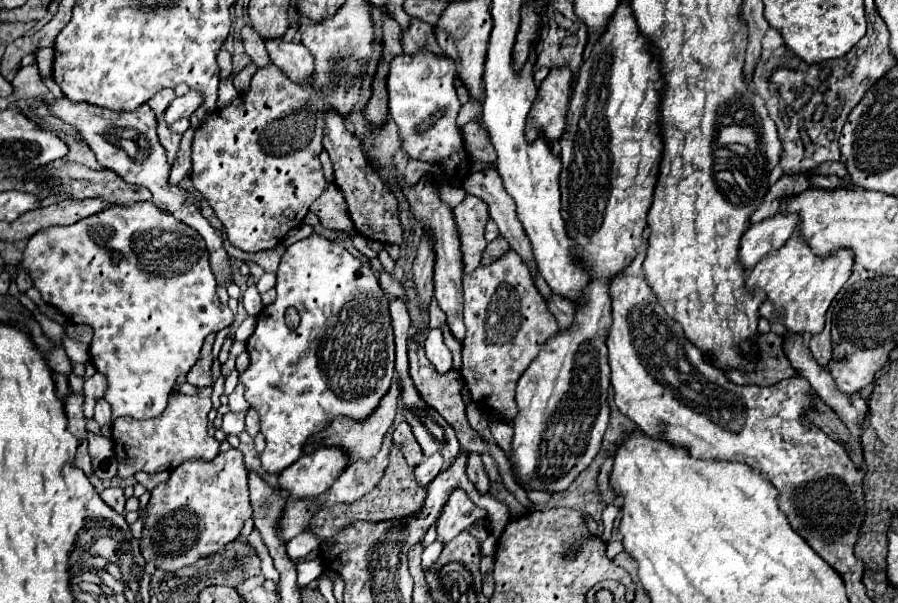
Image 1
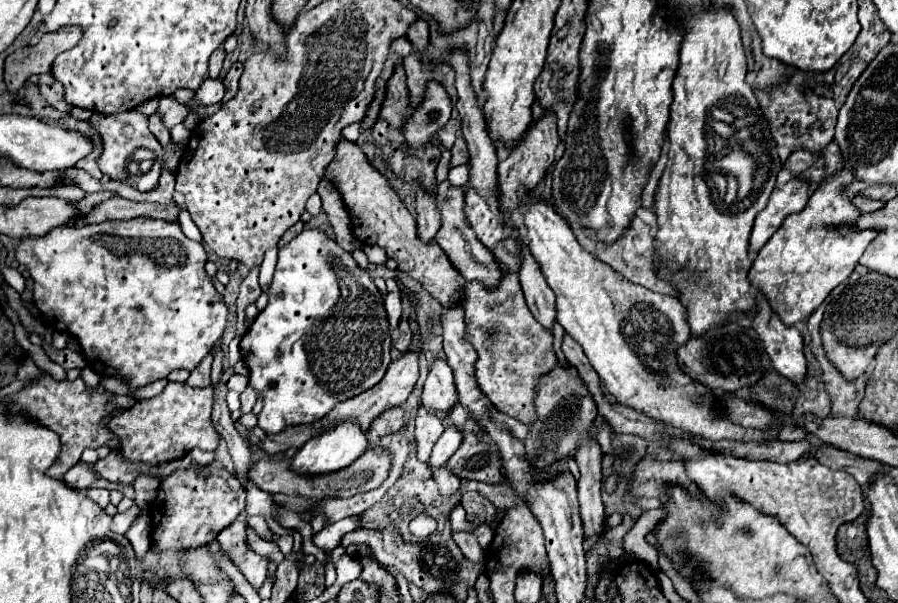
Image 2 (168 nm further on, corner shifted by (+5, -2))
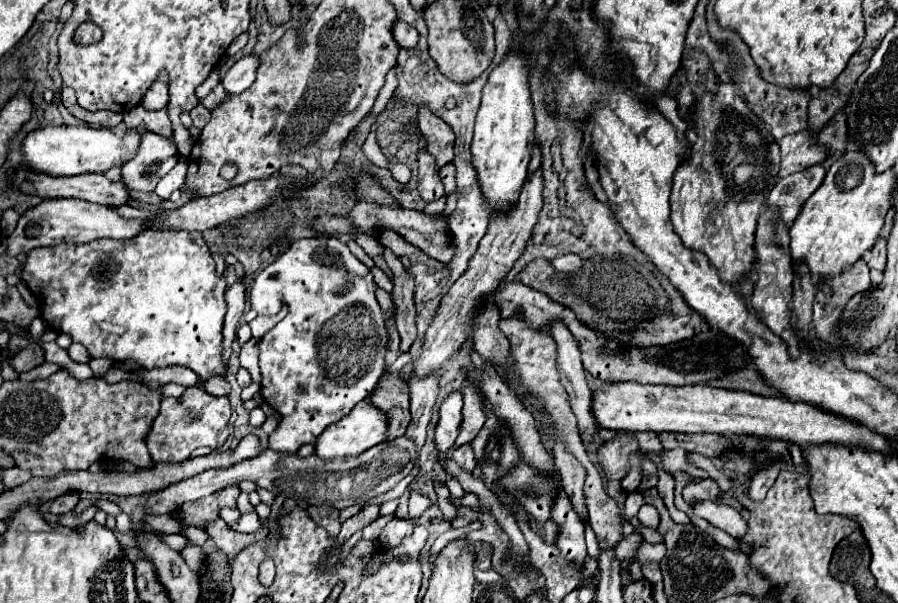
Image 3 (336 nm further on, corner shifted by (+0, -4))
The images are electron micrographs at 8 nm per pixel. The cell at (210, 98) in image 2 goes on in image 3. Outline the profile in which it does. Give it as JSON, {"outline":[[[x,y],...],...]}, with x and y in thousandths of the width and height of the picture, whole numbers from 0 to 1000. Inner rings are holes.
{"outline":[[[269,93],[254,119],[252,129],[247,133],[247,143],[256,156],[267,156],[272,153],[283,133],[285,133],[285,116],[290,109],[290,93]]]}

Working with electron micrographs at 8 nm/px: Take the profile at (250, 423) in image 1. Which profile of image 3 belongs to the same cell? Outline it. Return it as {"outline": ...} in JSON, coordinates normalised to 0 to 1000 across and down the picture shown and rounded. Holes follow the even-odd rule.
{"outline":[[[285,561],[276,564],[276,567],[269,574],[269,580],[267,580],[267,607],[278,617],[281,633],[285,633],[285,637],[290,637],[287,587],[290,587],[290,580],[287,580],[287,564],[285,564]]]}

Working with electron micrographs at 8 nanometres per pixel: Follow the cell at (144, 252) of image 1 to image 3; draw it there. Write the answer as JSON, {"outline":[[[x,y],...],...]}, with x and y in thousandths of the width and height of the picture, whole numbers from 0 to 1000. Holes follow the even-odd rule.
{"outline":[[[163,381],[147,401],[149,408],[143,415],[138,415],[138,405],[134,408],[134,401],[129,401],[131,425],[127,421],[129,415],[107,418],[102,405],[62,405],[33,415],[31,434],[24,448],[24,464],[42,498],[45,527],[58,547],[76,554],[80,567],[89,567],[102,594],[118,590],[127,600],[151,597],[163,614],[198,604],[216,614],[227,630],[234,624],[252,627],[252,600],[247,594],[247,537],[252,521],[249,484],[254,471],[252,461],[241,454],[238,431],[227,395],[207,381]]]}

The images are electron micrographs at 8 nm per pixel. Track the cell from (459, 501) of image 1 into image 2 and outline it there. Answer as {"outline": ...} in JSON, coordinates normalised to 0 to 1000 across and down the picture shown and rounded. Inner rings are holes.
{"outline":[[[496,769],[482,783],[482,793],[489,806],[489,819],[496,826],[502,826],[511,813],[511,793],[504,783],[500,783]]]}

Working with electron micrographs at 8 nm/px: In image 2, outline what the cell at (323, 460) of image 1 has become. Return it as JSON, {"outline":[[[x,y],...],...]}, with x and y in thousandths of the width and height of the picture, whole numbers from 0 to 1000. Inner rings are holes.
{"outline":[[[386,697],[384,703],[380,700],[378,706],[362,713],[360,720],[351,723],[342,736],[337,736],[331,746],[331,753],[324,760],[324,779],[337,783],[337,786],[344,786],[344,789],[378,783],[380,776],[386,776],[389,769],[393,769],[406,750],[409,736],[411,736],[411,726],[409,726],[406,716],[402,716],[402,710],[395,697]]]}

